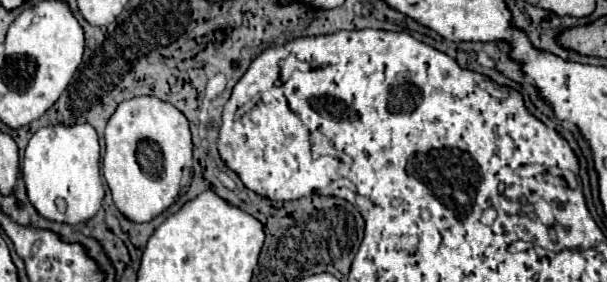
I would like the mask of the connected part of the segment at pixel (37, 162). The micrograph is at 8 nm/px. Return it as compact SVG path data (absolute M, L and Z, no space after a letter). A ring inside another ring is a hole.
M57 124L37 130L27 144L21 176L27 188L29 202L43 218L65 224L87 222L99 212L105 196L99 174L99 138L95 128L87 124L77 126ZM57 198L67 200L69 206L65 212L57 212L55 208Z

